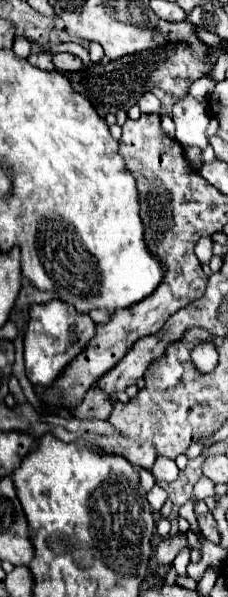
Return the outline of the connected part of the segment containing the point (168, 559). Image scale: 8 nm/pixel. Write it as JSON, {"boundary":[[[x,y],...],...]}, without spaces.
{"boundary":[[[177,532],[175,536],[167,536],[159,542],[159,546],[155,548],[155,562],[163,562],[163,564],[171,564],[175,560],[175,556],[181,552],[181,550],[191,550],[193,546],[189,544],[187,540],[187,534],[185,532]]]}

